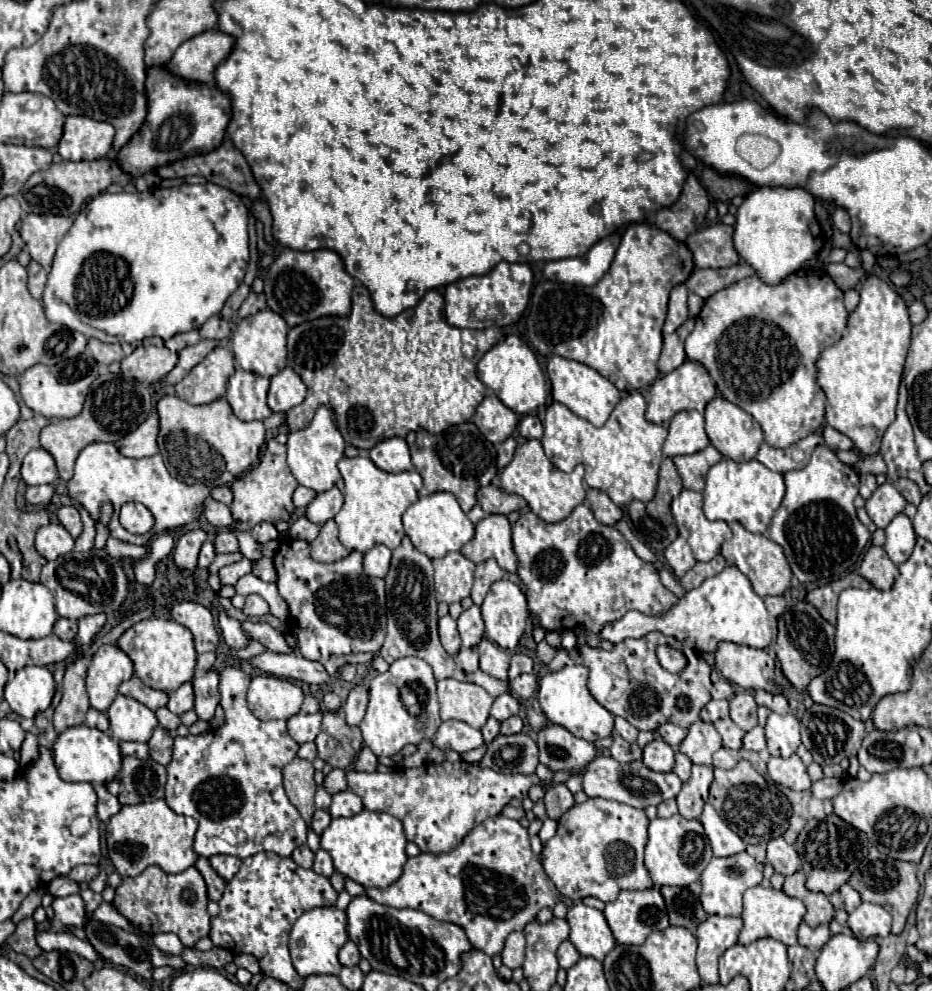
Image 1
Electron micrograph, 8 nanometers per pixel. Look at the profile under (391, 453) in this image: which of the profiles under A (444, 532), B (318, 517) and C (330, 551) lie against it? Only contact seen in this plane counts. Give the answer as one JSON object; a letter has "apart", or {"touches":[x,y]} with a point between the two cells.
{"A":"apart","B":"apart","C":"apart"}

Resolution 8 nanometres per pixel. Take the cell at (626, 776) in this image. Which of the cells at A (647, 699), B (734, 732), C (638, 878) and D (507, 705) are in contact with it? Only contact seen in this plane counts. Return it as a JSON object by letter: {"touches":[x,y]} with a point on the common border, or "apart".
{"A":"apart","B":"apart","C":{"touches":[617,802]},"D":"apart"}

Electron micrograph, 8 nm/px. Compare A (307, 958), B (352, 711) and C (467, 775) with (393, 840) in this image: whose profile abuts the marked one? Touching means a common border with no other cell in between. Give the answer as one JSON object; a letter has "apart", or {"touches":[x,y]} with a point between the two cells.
{"A":"apart","B":"apart","C":{"touches":[393,816]}}

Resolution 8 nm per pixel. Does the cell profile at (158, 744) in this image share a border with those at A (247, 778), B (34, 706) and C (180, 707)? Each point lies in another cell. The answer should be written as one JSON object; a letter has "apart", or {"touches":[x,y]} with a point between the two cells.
{"A":{"touches":[172,753]},"B":"apart","C":"apart"}

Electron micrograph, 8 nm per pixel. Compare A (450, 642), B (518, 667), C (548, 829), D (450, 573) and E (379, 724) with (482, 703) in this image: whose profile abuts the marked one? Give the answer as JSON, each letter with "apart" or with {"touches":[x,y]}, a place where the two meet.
{"A":"apart","B":"apart","C":"apart","D":"apart","E":{"touches":[438,702]}}

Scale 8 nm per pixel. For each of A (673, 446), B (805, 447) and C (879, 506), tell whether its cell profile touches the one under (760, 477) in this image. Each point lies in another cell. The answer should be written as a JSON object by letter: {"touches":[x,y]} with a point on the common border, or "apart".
{"A":"apart","B":{"touches":[767,466]},"C":"apart"}

